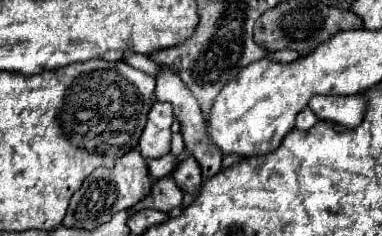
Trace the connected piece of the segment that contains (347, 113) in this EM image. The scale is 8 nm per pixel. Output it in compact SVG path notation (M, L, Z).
M364 92L356 96L316 96L310 100L308 108L320 120L354 128L364 120L366 100L364 100Z

